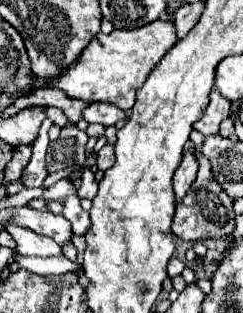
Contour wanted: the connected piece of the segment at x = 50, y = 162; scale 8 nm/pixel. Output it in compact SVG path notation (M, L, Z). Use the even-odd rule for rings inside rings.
M68 122L60 132L58 142L52 142L48 146L48 154L46 154L48 174L70 166L82 166L86 162L86 142L88 142L88 134L80 130L76 124Z

